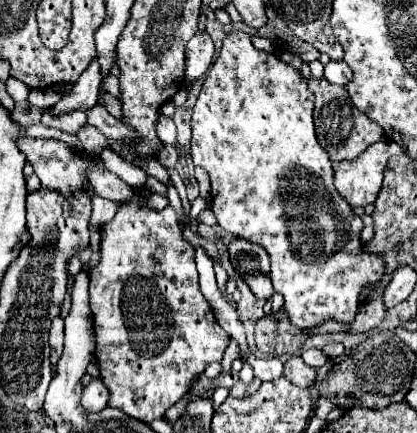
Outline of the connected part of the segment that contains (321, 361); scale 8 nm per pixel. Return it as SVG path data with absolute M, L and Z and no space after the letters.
M307 349L307 351L303 351L301 359L303 359L309 367L321 367L321 365L325 365L325 361L327 361L327 357L325 357L325 353L323 353L321 349Z

